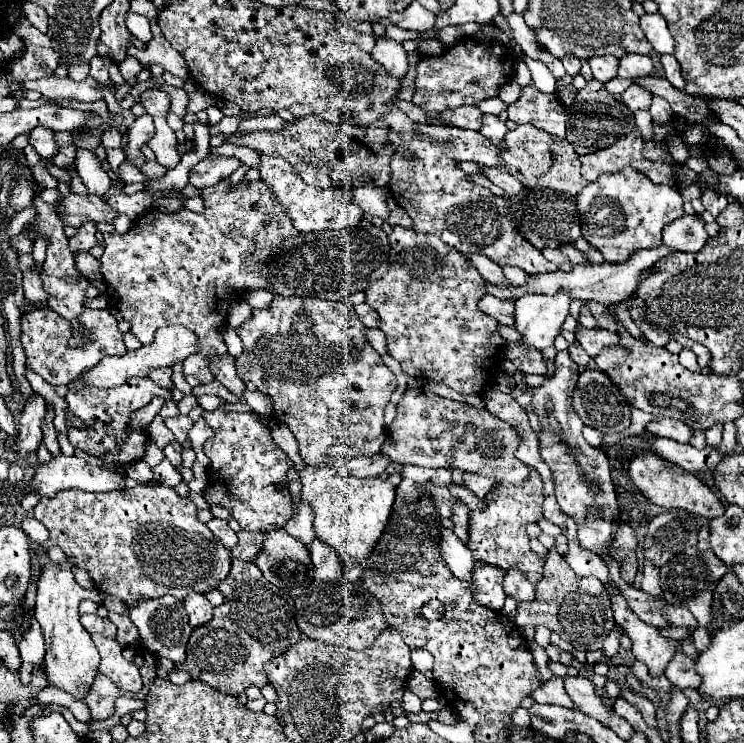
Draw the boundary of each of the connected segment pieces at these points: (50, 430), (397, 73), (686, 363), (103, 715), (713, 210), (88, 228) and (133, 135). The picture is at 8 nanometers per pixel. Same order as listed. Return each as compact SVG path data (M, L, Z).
M48 404L48 408L46 408L46 418L44 418L44 422L42 422L42 440L53 457L57 457L61 455L61 449L57 437L58 432L56 428L54 428L52 420L54 420L54 410L52 410L52 406Z
M378 38L374 50L372 50L372 58L376 62L380 62L386 72L394 78L402 78L408 70L408 58L406 58L406 50L402 48L400 42L390 40L390 38Z
M682 349L678 354L679 362L685 368L692 372L700 372L701 368L698 366L696 355L690 349Z
M98 674L90 694L86 696L86 704L92 712L92 720L106 720L108 716L114 714L114 702L116 698L120 698L124 692L118 690L114 686L114 682L110 682L110 678L106 678L104 674Z
M706 190L702 196L700 196L704 208L712 214L712 216L718 216L726 206L728 206L728 200L726 196L718 194L718 192L712 192L712 190Z
M84 222L78 228L76 236L70 238L70 248L74 252L80 252L80 250L86 250L88 252L96 242L98 242L96 240L96 222Z
M142 114L140 118L136 118L128 130L130 134L130 142L128 142L128 148L126 152L132 156L132 164L134 166L140 166L142 164L142 152L140 152L140 144L146 144L152 134L154 134L154 124L152 124L152 118L148 114Z

